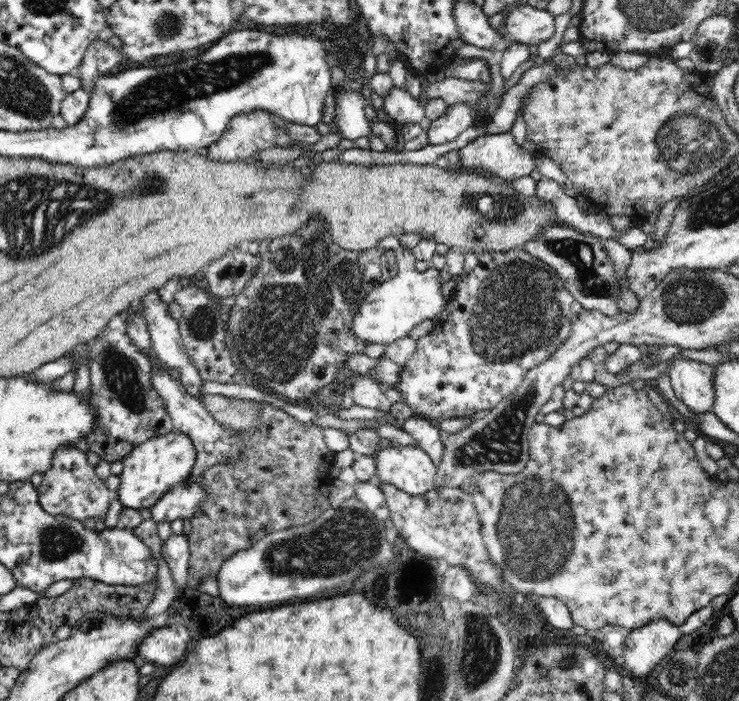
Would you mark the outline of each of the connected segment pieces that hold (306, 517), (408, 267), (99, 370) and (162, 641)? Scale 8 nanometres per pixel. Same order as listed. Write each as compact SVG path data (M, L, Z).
M260 402L260 423L261 426L254 435L237 433L246 445L246 452L238 462L216 464L202 472L200 483L208 489L208 500L190 520L187 538L190 551L189 586L196 587L204 576L217 576L224 560L228 560L239 550L250 548L263 536L308 524L330 508L328 494L334 478L329 466L334 454L325 445L322 428L311 422L303 423L265 402Z
M408 249L400 250L398 254L397 273L391 279L379 283L365 296L364 303L354 315L352 331L356 337L365 342L388 343L409 336L411 331L425 320L433 321L447 306L442 291L440 271L434 269L431 260L427 261L429 269L419 272L414 268L415 259Z
M123 314L113 316L101 336L95 338L87 346L80 345L69 355L75 360L75 365L81 355L90 357L91 385L88 391L90 403L96 409L96 421L99 424L97 432L87 440L90 451L98 454L101 461L111 463L116 459L123 460L133 448L140 446L143 442L174 432L173 420L166 410L165 402L152 385L153 368L151 362L145 354L137 350L136 345L127 336L127 324Z
M164 625L154 630L137 648L139 661L162 666L174 666L182 662L188 650L190 633L182 625Z

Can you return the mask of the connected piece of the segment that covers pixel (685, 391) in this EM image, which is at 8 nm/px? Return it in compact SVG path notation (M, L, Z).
M674 360L669 373L674 396L694 414L713 412L714 376L712 366L692 360Z

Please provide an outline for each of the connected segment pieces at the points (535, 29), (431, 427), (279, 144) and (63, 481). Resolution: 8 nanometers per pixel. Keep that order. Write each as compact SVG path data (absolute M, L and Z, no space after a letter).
M525 4L509 12L504 30L514 42L535 49L554 36L554 19L555 16L547 9Z
M412 413L403 422L402 429L418 442L419 447L431 458L434 466L440 466L444 448L443 437L432 420L420 415L420 413Z
M255 108L248 112L236 113L231 116L226 125L224 134L220 140L208 146L208 157L215 161L229 163L232 161L243 161L244 158L255 158L262 150L268 148L286 148L293 144L292 137L288 133L288 122L278 113Z
M77 447L62 448L54 454L52 468L42 475L42 481L37 486L38 504L52 516L65 516L72 520L83 522L88 518L104 520L110 510L110 502L114 492L110 491L95 471L95 467L88 464L86 454Z

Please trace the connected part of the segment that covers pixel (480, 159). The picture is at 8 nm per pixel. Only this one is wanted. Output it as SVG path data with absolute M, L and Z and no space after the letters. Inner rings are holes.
M509 130L477 136L461 148L459 154L459 166L464 166L463 169L488 172L492 178L502 181L512 182L514 179L524 178L536 171L535 153L530 152L524 145L518 144Z

